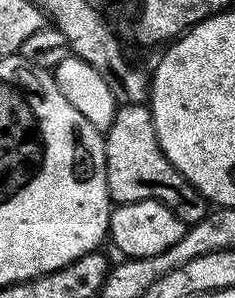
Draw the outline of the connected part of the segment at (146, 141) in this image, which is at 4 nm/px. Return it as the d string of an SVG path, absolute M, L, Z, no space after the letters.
M123 104L116 109L113 124L105 131L105 172L112 203L157 200L165 204L187 226L205 220L209 203L165 156L153 128L150 105Z

